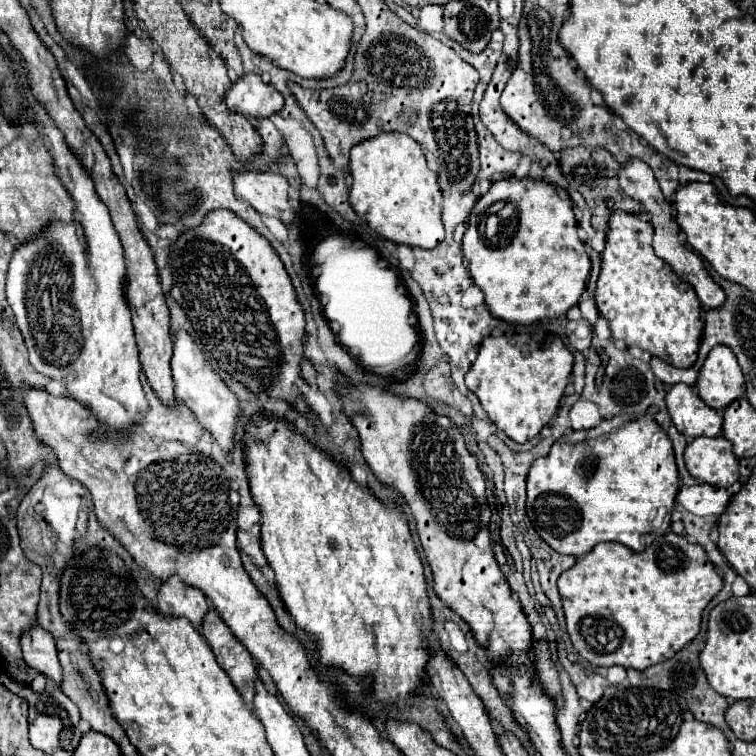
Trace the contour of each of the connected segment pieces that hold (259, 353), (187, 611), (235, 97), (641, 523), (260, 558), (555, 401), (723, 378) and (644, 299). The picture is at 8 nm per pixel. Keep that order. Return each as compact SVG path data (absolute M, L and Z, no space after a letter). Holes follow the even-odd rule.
M215 209L205 215L199 227L179 233L177 241L171 243L167 259L173 271L173 289L169 295L183 307L203 349L217 361L219 369L237 379L257 397L265 393L267 397L281 399L289 405L299 401L307 405L297 385L297 379L305 381L301 375L301 365L305 361L303 337L307 333L305 311L297 299L291 277L269 241L231 209Z
M173 577L169 585L161 585L159 589L159 609L167 617L189 619L189 623L201 633L203 617L209 611L209 603L207 603L207 597L199 589L181 585L181 581Z
M239 77L227 91L225 103L231 113L239 113L251 121L277 115L285 105L283 95L265 85L261 77Z
M653 417L603 419L589 431L563 435L553 443L549 455L531 465L527 517L541 539L563 555L583 557L601 541L617 541L643 551L670 526L677 481L671 439ZM577 465L591 467L589 475L577 475Z
M255 523L249 531L239 531L237 539L239 539L241 551L245 551L245 553L249 555L249 559L253 561L253 565L259 567L259 569L265 569L265 567L267 567L267 559L265 559L265 553L263 553L263 549L261 549L259 525Z
M545 329L527 333L527 341L511 345L507 337L485 337L477 361L465 375L465 385L473 391L487 417L515 443L525 443L539 435L559 407L559 399L569 383L573 355L565 343Z
M715 345L703 363L695 385L697 385L699 397L713 409L725 409L731 401L741 399L745 395L745 379L743 379L741 367L737 365L735 353L727 345Z
M625 211L613 213L605 251L601 253L595 303L611 327L613 341L625 341L627 347L639 347L677 367L695 363L703 307L695 289L677 279L669 263L655 255L653 225L649 221Z

